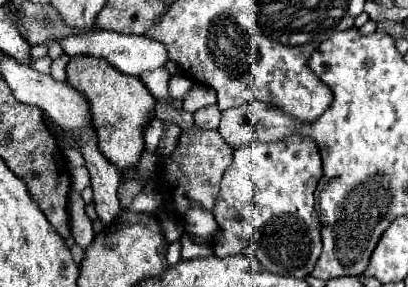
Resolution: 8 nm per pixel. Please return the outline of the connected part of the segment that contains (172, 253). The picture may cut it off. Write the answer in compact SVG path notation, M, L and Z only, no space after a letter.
M176 241L168 246L166 259L168 268L176 265L179 262L181 259L181 244L179 241Z

